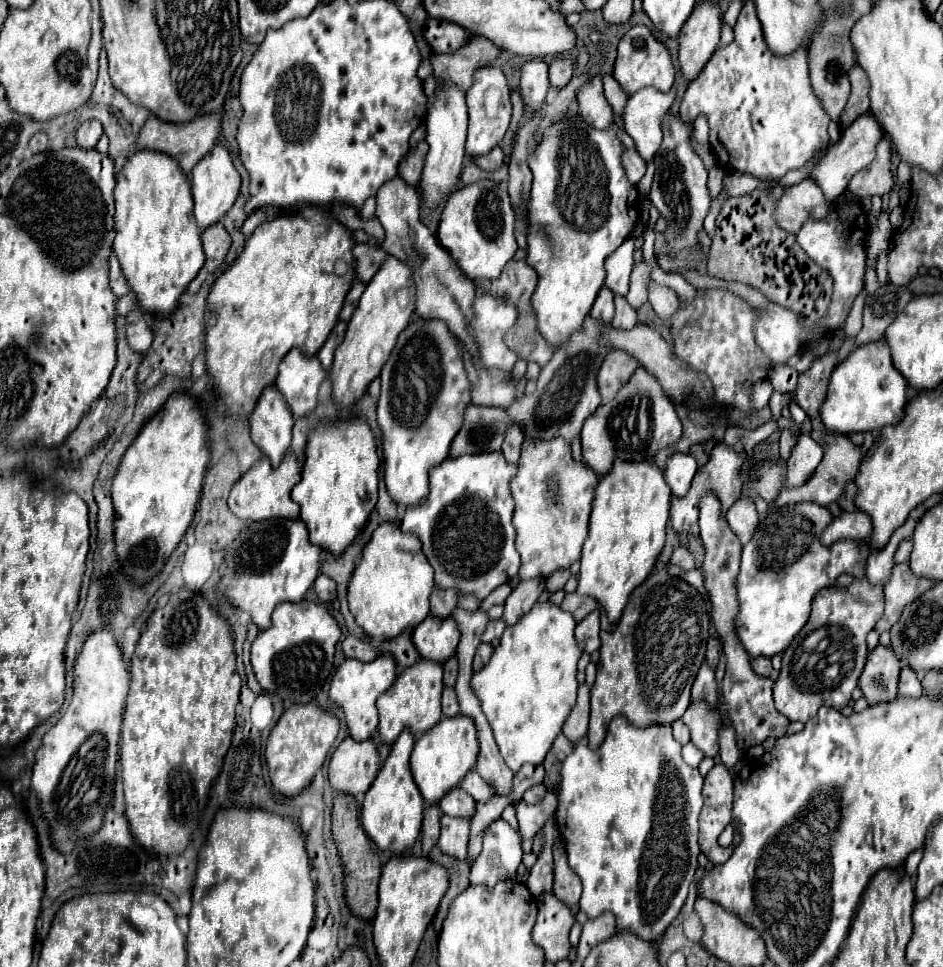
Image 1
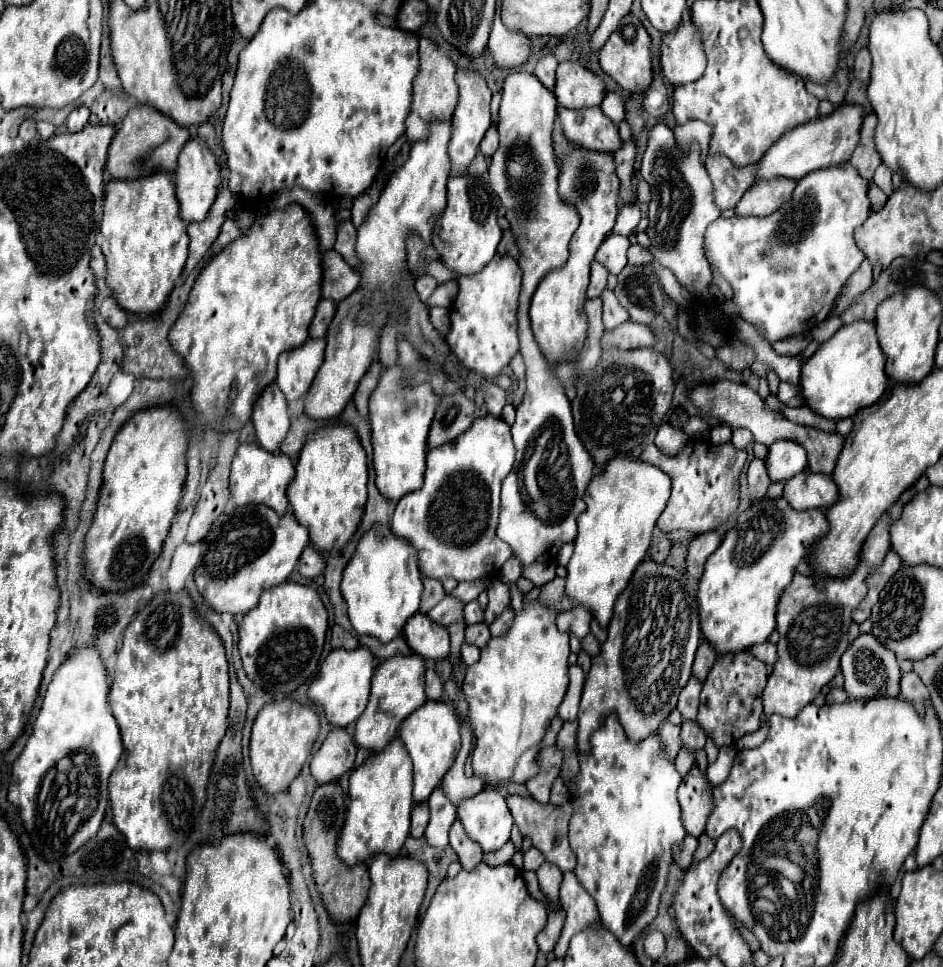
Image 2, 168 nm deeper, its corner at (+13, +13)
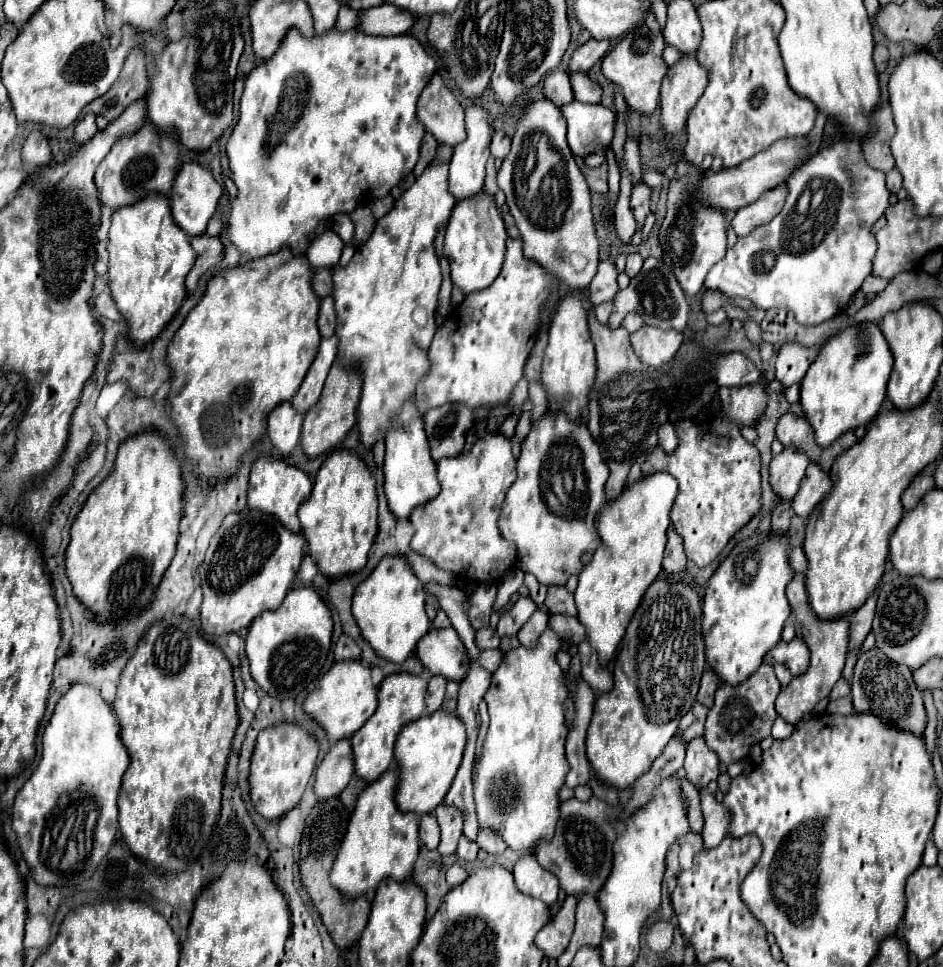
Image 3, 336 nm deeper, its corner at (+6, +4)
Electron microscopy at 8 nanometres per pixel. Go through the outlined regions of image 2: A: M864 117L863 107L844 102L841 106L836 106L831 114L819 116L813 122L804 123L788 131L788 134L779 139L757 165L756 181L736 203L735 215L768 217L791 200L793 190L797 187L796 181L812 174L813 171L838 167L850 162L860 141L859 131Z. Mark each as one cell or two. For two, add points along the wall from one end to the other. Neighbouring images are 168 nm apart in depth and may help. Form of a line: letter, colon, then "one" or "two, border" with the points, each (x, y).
A: two, border (756, 180), (764, 177), (785, 176), (795, 181)

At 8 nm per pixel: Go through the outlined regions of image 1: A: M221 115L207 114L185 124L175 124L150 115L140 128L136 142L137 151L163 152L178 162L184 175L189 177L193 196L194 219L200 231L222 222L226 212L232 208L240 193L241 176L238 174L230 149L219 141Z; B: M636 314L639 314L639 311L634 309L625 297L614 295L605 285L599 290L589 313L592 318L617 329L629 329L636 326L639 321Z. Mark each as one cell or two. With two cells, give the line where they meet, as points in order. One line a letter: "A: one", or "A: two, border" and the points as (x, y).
A: two, border (218, 140), (193, 166), (188, 176)
B: two, border (615, 295), (614, 312), (610, 325)

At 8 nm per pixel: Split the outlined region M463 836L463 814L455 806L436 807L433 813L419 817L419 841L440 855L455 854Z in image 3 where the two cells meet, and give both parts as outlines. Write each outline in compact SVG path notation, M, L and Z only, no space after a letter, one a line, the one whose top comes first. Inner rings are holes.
M455 806L436 807L436 819L441 831L441 840L437 849L440 855L455 854L460 837L463 836L463 814Z
M435 813L419 817L419 841L428 850L437 850L441 840L441 831Z

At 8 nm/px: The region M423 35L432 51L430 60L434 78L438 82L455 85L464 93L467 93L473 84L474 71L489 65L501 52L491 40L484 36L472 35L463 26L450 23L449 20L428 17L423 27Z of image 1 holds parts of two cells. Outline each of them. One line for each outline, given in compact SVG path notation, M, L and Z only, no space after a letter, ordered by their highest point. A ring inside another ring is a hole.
M428 17L424 24L423 35L426 43L430 45L431 51L437 54L457 51L472 36L469 31L463 26L459 26L459 24L432 17Z
M472 35L457 51L445 54L431 53L433 76L438 82L448 82L467 93L473 84L473 74L480 67L489 65L499 56L498 49L484 36Z

